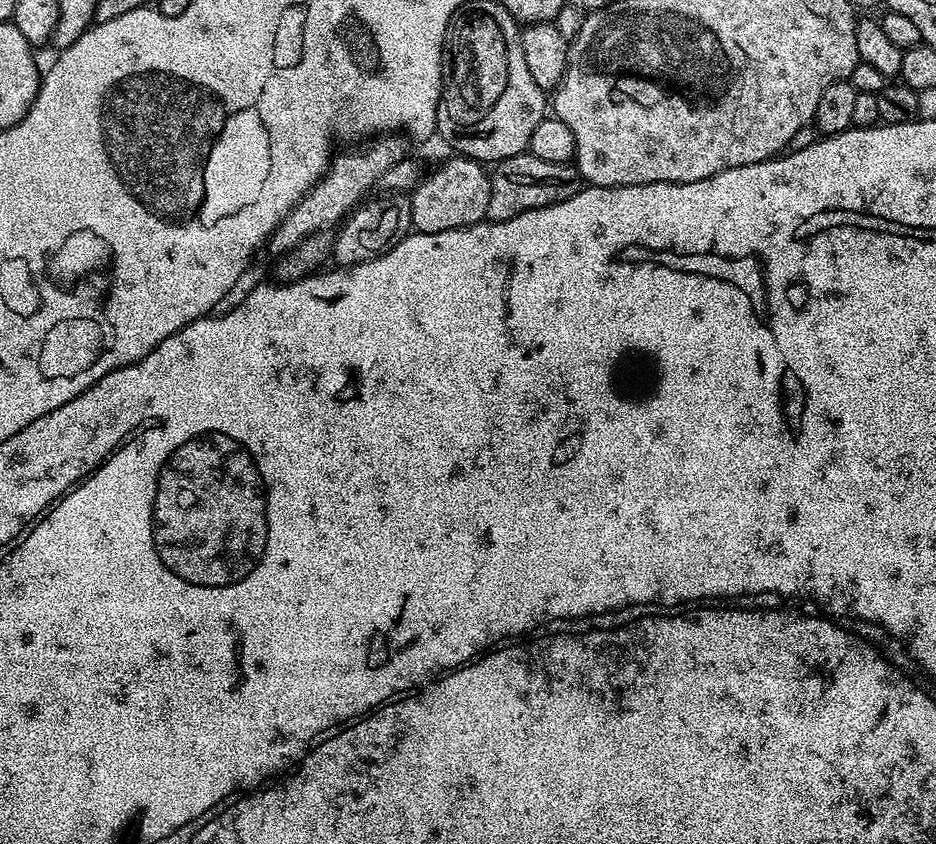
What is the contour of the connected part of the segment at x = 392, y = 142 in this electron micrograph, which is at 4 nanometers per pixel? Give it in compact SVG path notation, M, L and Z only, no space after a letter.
M381 134L359 146L352 146L349 152L333 155L328 171L317 180L312 189L299 200L284 217L266 241L267 251L279 258L292 248L297 248L307 236L322 232L339 225L345 216L368 194L372 186L379 185L382 174L390 170L399 160L405 159L405 137L400 134Z

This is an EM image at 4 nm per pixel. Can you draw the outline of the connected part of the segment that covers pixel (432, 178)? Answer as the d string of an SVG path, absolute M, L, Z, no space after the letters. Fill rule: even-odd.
M459 154L440 164L411 189L410 214L415 231L438 234L442 230L458 230L479 224L487 217L490 206L490 176L485 165ZM485 168L485 172L484 172Z

